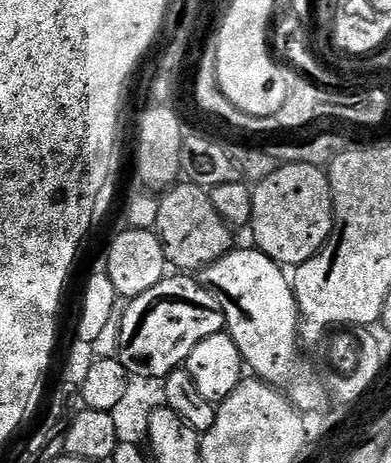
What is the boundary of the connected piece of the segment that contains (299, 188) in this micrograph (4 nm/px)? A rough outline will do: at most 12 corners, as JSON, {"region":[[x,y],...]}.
{"region":[[322,167],[254,184],[254,246],[287,269],[335,223]]}

